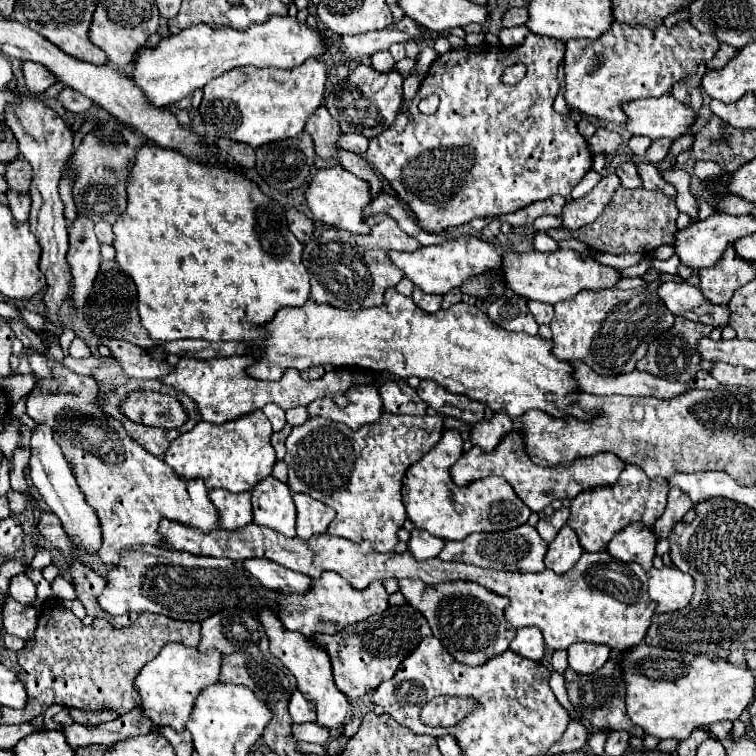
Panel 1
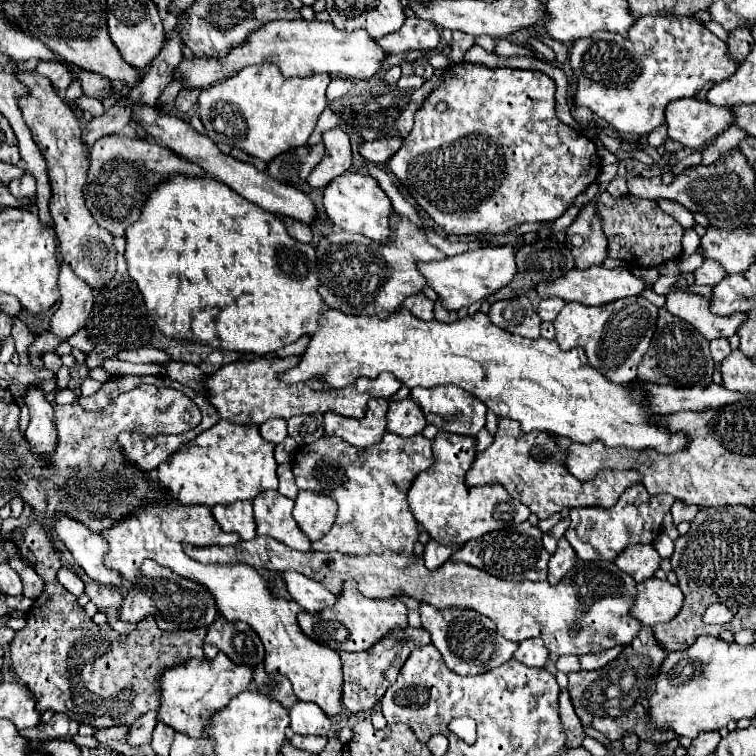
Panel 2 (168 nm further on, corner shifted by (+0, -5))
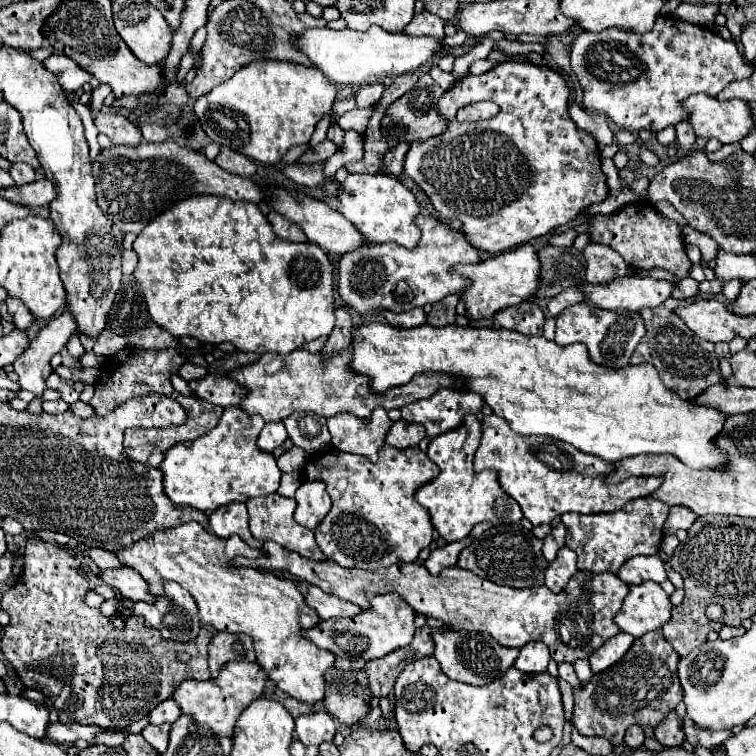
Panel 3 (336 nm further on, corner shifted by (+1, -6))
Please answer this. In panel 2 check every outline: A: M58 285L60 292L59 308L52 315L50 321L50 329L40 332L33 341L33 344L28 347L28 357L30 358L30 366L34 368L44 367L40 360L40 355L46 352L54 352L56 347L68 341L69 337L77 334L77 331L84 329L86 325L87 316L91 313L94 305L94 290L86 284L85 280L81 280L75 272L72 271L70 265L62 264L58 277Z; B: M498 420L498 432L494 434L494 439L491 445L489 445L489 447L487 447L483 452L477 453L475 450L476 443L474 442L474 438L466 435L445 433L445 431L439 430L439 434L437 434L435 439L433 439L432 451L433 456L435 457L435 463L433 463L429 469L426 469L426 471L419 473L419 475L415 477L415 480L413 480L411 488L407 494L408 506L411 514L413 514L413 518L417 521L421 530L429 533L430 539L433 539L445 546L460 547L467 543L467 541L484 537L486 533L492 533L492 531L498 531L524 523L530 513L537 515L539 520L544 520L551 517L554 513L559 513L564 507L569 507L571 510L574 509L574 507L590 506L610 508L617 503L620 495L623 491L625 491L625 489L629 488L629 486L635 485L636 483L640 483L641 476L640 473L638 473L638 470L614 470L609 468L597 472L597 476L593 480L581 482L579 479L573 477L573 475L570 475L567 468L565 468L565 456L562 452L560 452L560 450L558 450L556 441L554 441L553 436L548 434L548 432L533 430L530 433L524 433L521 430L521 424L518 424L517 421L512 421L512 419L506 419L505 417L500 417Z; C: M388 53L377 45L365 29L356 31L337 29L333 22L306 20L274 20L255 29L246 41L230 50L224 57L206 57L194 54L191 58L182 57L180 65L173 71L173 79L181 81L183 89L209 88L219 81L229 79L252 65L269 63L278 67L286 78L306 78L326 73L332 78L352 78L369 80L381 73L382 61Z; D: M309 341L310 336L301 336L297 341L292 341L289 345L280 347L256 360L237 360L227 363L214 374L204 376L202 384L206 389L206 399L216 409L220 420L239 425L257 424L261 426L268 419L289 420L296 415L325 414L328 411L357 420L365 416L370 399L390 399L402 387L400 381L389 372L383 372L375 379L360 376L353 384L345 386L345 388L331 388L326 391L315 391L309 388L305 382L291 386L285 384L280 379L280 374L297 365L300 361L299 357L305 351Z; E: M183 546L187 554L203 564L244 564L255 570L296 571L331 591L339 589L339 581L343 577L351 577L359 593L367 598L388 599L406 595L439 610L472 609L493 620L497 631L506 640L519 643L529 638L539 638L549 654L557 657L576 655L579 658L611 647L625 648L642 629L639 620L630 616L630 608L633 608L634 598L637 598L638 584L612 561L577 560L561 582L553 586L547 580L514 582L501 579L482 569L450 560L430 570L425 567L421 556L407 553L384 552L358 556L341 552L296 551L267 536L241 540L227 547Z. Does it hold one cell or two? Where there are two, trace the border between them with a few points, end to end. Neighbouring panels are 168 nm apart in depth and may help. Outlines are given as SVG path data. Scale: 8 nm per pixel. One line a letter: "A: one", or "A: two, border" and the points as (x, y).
A: one
B: two, border (477, 453), (465, 472), (464, 482), (468, 486), (500, 484), (530, 512)
C: one
D: two, border (263, 357), (283, 357), (289, 355), (296, 355), (298, 357)
E: one

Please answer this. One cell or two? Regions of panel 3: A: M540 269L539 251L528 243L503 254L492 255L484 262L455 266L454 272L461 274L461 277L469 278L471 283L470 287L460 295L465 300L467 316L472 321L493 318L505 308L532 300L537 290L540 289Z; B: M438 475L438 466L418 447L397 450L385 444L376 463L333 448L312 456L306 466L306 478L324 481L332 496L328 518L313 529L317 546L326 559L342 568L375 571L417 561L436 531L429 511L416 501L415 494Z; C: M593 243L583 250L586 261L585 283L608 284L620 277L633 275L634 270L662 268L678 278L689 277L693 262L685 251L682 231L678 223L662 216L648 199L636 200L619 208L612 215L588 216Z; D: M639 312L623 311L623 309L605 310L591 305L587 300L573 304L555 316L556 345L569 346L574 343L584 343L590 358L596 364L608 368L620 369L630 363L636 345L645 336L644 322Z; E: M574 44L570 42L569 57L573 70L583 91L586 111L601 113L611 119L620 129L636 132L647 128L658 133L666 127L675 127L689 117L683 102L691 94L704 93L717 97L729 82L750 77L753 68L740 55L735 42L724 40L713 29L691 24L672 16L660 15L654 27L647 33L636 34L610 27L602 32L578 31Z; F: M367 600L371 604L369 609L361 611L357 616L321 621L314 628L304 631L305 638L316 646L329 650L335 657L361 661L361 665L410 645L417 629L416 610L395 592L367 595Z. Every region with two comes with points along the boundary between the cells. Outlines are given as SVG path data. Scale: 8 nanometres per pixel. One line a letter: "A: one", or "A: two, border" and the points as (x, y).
A: one
B: one
C: two, border (593, 243), (602, 243), (611, 247), (633, 271)
D: one
E: one
F: one

